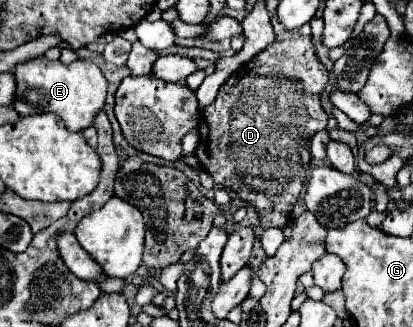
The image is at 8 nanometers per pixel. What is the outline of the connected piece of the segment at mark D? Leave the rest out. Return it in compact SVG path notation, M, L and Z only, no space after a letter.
M272 18L272 28L276 34L274 42L248 64L240 66L220 86L216 100L200 112L198 134L204 136L204 142L196 148L196 158L218 186L236 192L240 200L254 206L262 228L284 228L310 170L310 138L328 124L328 114L320 106L320 94L328 86L328 72L316 58L310 24L298 30L286 30L278 18Z

